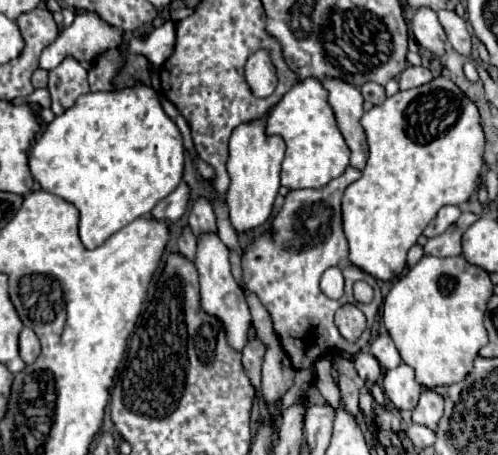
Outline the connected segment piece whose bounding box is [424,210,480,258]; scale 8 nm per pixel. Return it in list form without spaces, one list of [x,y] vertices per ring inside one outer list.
[[[464,210],[462,216],[458,218],[456,224],[452,224],[444,234],[434,236],[426,242],[424,252],[432,254],[432,256],[460,256],[462,254],[462,232],[466,232],[466,228],[470,224],[474,224],[474,220],[478,220],[478,214],[470,214],[470,210]]]

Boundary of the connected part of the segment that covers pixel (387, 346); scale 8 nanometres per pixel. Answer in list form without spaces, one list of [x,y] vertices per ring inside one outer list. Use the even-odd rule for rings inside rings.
[[[380,334],[372,344],[370,344],[370,352],[376,356],[376,360],[384,366],[384,368],[396,368],[402,358],[394,346],[394,340],[390,338],[390,334]]]

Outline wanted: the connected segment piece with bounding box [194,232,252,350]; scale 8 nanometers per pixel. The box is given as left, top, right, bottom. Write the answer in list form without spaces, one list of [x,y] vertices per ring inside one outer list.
[[[204,232],[198,236],[198,248],[196,248],[196,268],[200,274],[200,296],[202,296],[202,308],[208,314],[218,316],[228,332],[228,342],[234,350],[242,350],[246,344],[248,328],[250,328],[250,310],[244,300],[244,294],[240,286],[236,284],[232,272],[230,272],[230,262],[228,262],[228,248],[224,242],[218,238],[216,232]]]

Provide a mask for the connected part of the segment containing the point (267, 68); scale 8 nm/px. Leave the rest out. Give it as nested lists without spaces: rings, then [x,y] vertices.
[[[260,48],[258,52],[254,52],[254,56],[250,56],[250,60],[246,60],[244,76],[246,76],[246,84],[250,84],[250,90],[258,98],[266,98],[276,90],[278,84],[276,68],[266,48]]]

